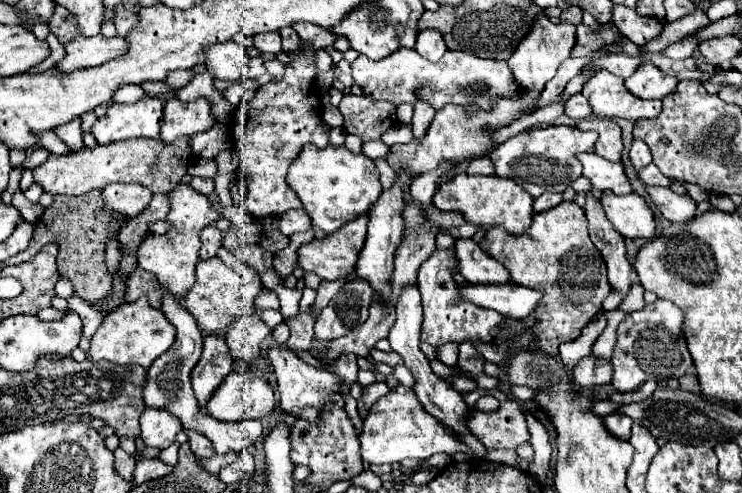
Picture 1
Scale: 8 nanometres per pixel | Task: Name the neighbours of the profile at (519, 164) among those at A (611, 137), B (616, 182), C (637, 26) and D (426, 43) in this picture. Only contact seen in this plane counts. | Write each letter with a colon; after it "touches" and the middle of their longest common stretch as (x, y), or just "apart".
A: touches (593, 130)
B: touches (579, 160)
C: apart
D: apart

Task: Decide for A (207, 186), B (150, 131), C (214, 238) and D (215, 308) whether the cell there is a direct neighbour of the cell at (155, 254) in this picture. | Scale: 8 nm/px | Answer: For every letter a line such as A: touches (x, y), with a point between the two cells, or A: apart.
A: touches (197, 190)
B: apart
C: touches (200, 238)
D: touches (194, 282)

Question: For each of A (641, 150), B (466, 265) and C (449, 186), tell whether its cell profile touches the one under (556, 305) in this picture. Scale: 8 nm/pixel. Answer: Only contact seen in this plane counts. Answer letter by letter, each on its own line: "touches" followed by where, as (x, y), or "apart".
A: apart
B: touches (496, 260)
C: touches (512, 232)

